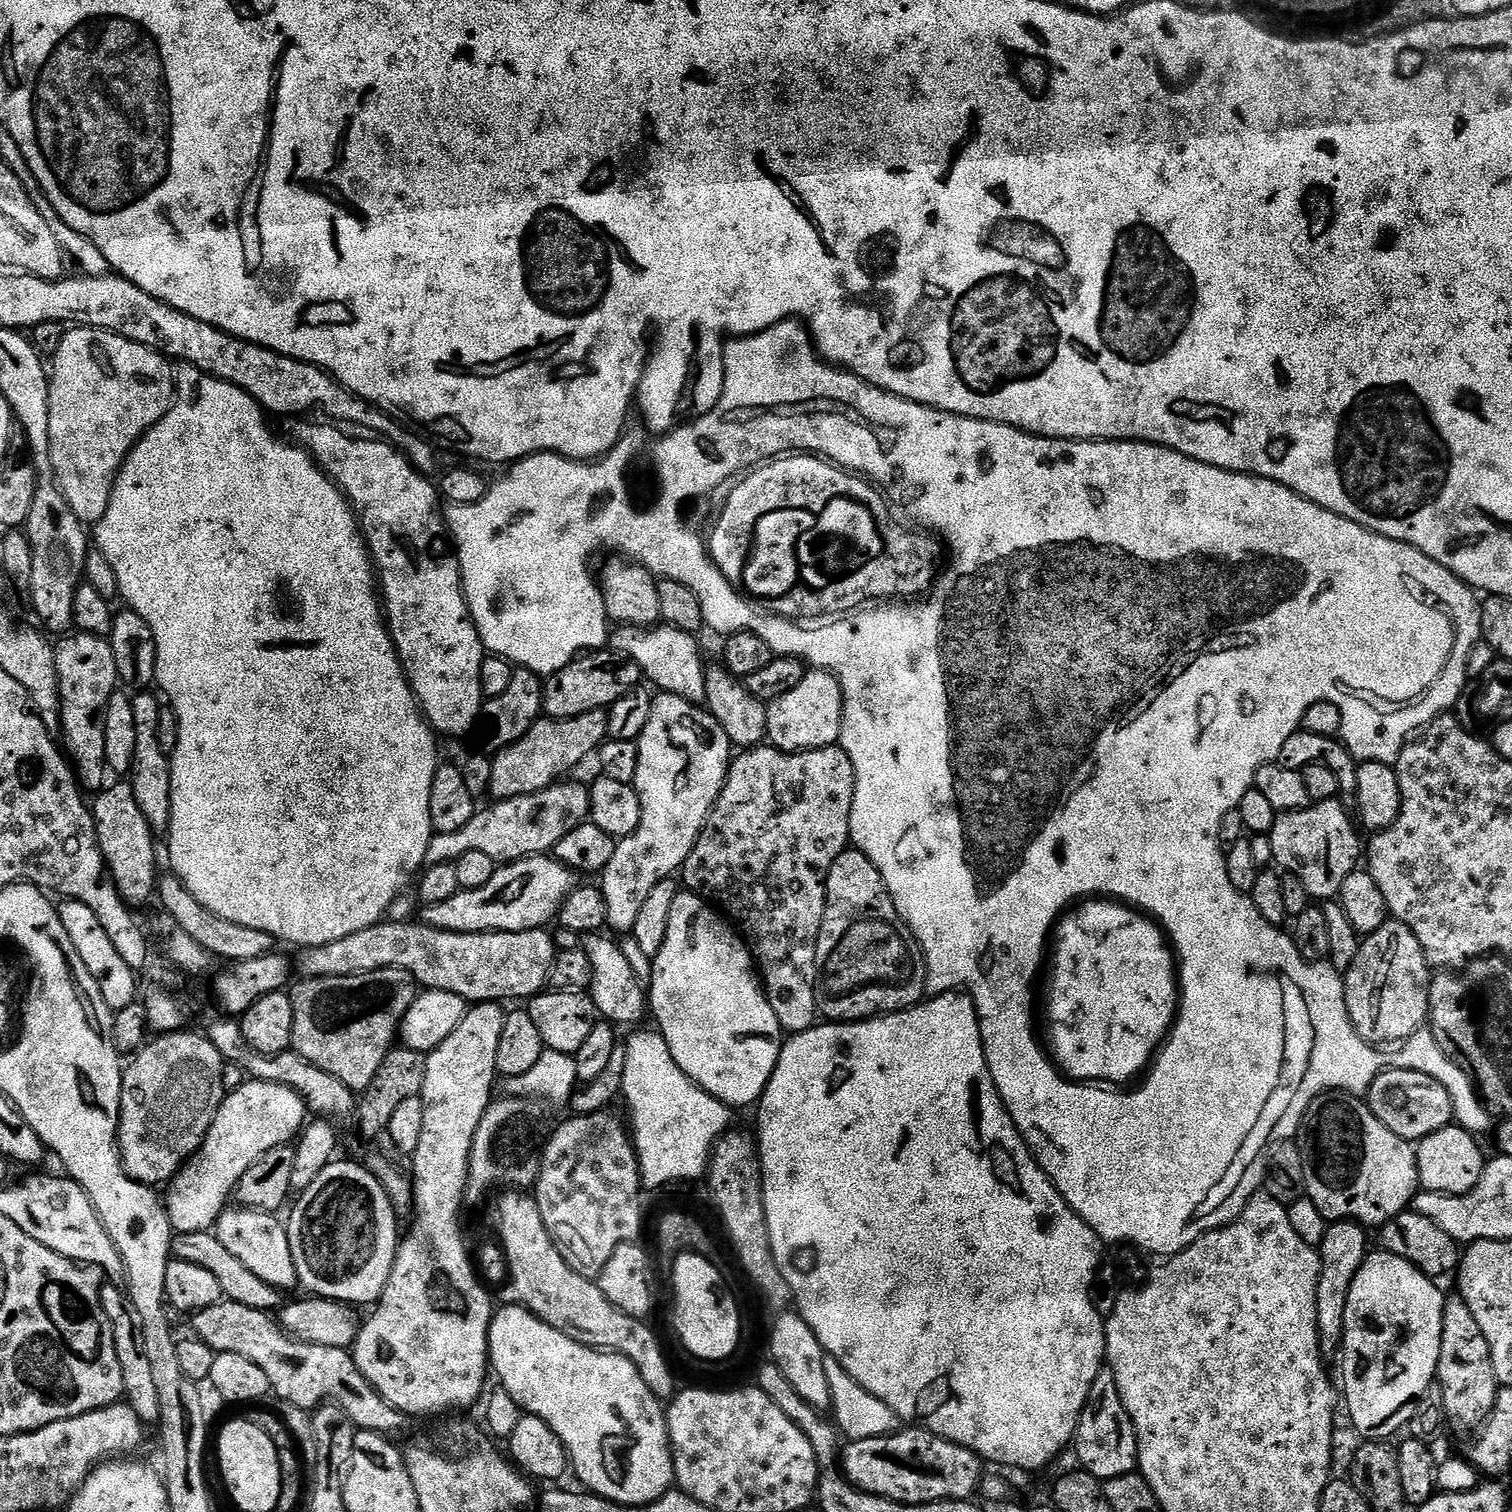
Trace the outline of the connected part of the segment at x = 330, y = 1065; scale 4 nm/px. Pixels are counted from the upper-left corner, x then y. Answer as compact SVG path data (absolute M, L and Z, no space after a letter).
M379 968L346 978L300 978L297 981L297 984L295 981L290 988L294 1006L291 1051L298 1053L306 1062L318 1066L318 1070L338 1078L338 1082L342 1082L354 1094L367 1092L386 1054L392 1051L397 1043L400 1024L406 1018L406 1010L410 1010L417 998L416 980L406 970Z

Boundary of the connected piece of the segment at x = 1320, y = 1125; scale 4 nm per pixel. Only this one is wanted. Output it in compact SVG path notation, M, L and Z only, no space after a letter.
M1329 1090L1316 1096L1300 1123L1298 1143L1302 1154L1302 1178L1307 1199L1322 1210L1329 1222L1355 1222L1365 1226L1383 1226L1398 1214L1409 1211L1416 1193L1421 1191L1418 1158L1413 1141L1398 1138L1386 1130L1359 1095Z

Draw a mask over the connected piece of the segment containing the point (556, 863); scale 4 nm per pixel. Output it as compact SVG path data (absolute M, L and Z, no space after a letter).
M551 855L527 856L512 864L497 867L494 878L478 890L458 891L454 898L441 904L430 904L423 909L423 923L432 928L451 932L525 932L535 928L547 929L548 923L560 915L562 902L577 887L578 880L571 868Z

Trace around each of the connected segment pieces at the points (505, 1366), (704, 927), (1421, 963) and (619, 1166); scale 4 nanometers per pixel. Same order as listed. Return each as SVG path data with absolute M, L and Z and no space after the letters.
M500 1306L495 1309L492 1317L492 1325L488 1331L488 1354L491 1367L494 1369L494 1376L497 1376L499 1387L505 1388L514 1398L514 1402L529 1416L542 1418L558 1434L558 1438L564 1443L564 1449L568 1451L571 1471L576 1471L576 1476L581 1480L583 1487L591 1495L601 1496L612 1500L615 1504L653 1504L658 1498L662 1498L670 1491L674 1484L674 1466L672 1465L672 1443L668 1437L668 1418L665 1405L642 1382L642 1374L624 1356L616 1352L605 1352L598 1348L587 1348L586 1345L578 1343L571 1336L554 1330L546 1322L542 1322L534 1313L527 1312L524 1308L515 1306Z
M677 891L674 906L670 909L670 926L666 930L666 942L662 942L662 950L658 950L658 954L651 961L650 1012L653 1017L656 1015L655 1027L666 1038L666 1046L670 1046L670 1054L674 1058L674 1062L678 1062L678 1066L683 1072L702 1090L706 1090L714 1098L718 1098L733 1109L739 1110L739 1108L746 1107L747 1104L755 1105L759 1101L760 1095L766 1090L780 1057L782 1029L774 1010L770 1006L768 997L764 994L761 981L754 971L754 961L752 953L748 951L747 943L738 935L737 929L715 907L712 909L708 904L711 903L705 897L697 896L695 892Z
M1389 919L1374 934L1363 937L1358 958L1354 958L1354 966L1344 976L1344 997L1346 1010L1350 1014L1350 1022L1356 1028L1356 1033L1373 1046L1396 1044L1408 1040L1416 1032L1425 1027L1428 1018L1428 981L1430 965L1424 957L1418 938L1400 920Z
M614 1113L573 1115L572 1120L553 1127L540 1154L540 1177L534 1185L550 1238L568 1265L589 1278L599 1277L618 1246L641 1239L640 1163L625 1121Z

